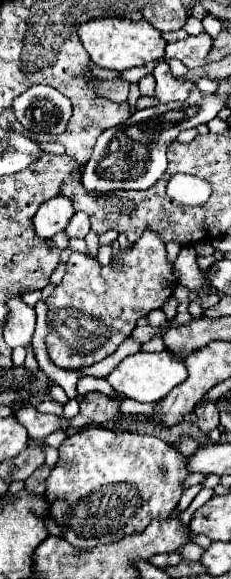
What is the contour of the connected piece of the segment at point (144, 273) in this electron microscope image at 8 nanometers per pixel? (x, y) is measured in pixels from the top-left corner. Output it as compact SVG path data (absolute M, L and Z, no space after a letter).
M145 229L145 233L139 237L139 241L133 243L131 249L121 249L119 257L107 267L99 265L99 261L89 255L71 253L63 281L55 287L55 291L47 299L49 335L45 343L47 343L51 361L61 369L81 369L113 355L117 347L137 327L137 319L149 315L153 309L163 307L163 303L173 295L175 285L177 285L177 279L173 275L173 263L167 261L165 243L151 229Z

